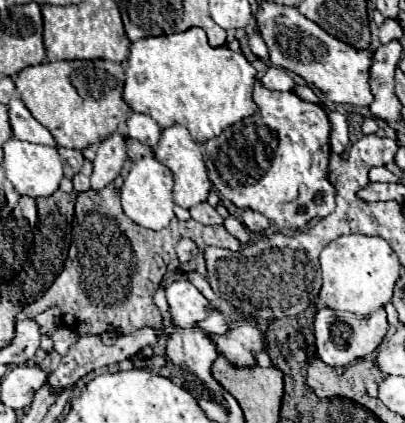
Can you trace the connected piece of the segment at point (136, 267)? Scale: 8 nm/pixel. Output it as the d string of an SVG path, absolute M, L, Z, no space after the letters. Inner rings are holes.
M111 183L105 191L99 191L99 193L83 193L77 197L77 207L75 207L75 219L73 219L73 249L71 249L71 255L65 263L65 269L61 271L61 275L55 279L55 283L47 289L47 293L37 299L35 303L27 305L19 315L17 319L35 319L39 313L43 313L47 307L51 305L57 305L63 313L63 323L75 331L75 333L95 333L95 335L101 335L101 333L117 333L117 335L131 335L135 333L137 329L143 329L143 327L153 327L157 331L161 331L163 327L163 317L157 309L157 305L153 303L153 293L155 289L159 287L163 275L167 271L173 271L173 269L183 269L185 273L187 271L199 271L203 277L205 277L205 259L203 259L203 251L205 247L209 245L215 245L215 247L225 247L225 249L241 249L241 243L229 235L225 231L223 225L199 225L195 221L187 221L187 223L181 223L181 221L173 221L167 229L163 231L151 231L151 229L143 229L139 225L135 225L121 209L121 203L119 203L119 191L117 187ZM181 237L191 237L197 247L199 247L199 255L195 259L191 259L189 263L179 263L177 261L177 255L175 255L175 245Z

